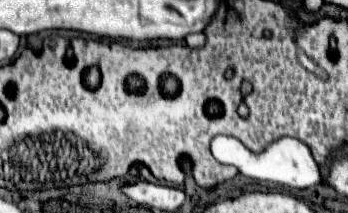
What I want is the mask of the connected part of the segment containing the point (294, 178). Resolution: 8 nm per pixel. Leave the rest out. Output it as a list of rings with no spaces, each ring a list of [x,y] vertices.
[[[217,136],[211,142],[211,152],[219,162],[237,166],[239,174],[243,174],[247,178],[267,180],[267,182],[275,182],[275,184],[281,184],[287,188],[297,188],[297,190],[305,190],[305,188],[313,188],[313,186],[321,184],[319,164],[315,162],[309,146],[297,138],[289,138],[289,136],[279,138],[279,140],[271,142],[263,152],[255,154],[255,152],[249,152],[249,148],[243,146],[241,140],[237,140],[237,138]]]

